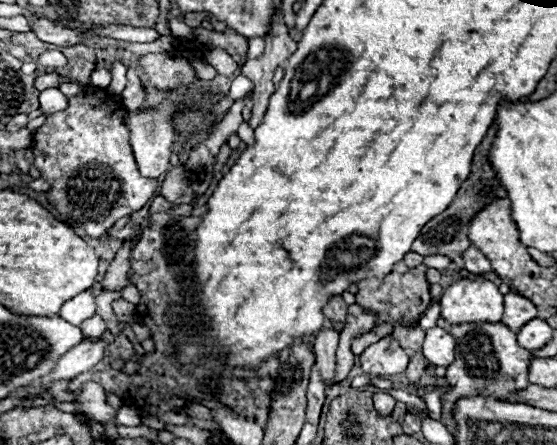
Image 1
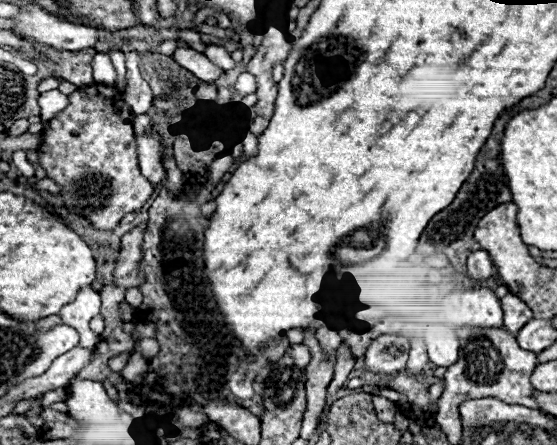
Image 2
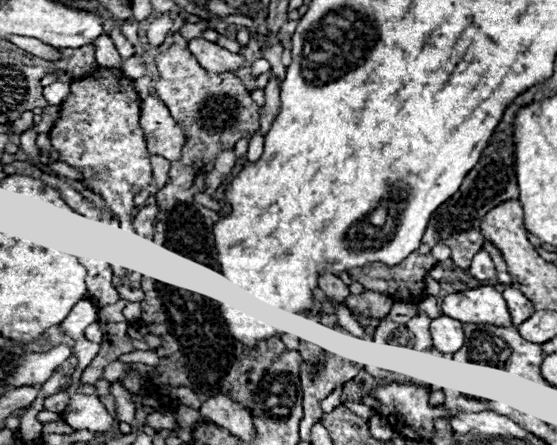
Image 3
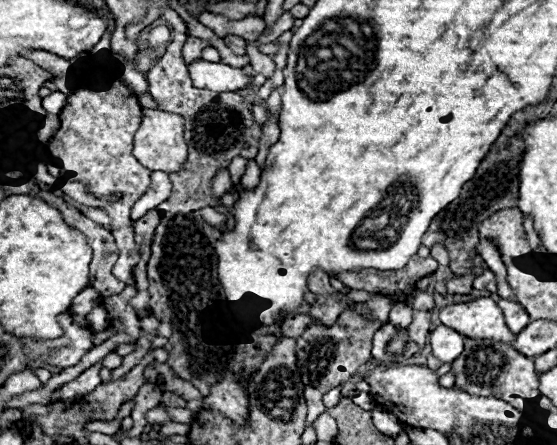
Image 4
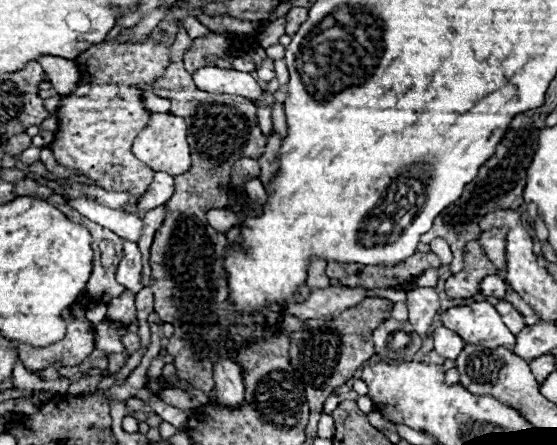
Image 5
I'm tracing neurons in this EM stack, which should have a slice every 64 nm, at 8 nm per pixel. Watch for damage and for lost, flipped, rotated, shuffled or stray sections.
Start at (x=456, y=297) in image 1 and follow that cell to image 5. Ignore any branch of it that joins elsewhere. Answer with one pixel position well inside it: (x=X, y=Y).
(x=479, y=322)

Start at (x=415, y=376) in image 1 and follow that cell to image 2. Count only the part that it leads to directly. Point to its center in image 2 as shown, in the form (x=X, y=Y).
(x=418, y=361)

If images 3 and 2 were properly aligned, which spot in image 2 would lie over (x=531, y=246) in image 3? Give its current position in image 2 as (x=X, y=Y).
(x=529, y=252)

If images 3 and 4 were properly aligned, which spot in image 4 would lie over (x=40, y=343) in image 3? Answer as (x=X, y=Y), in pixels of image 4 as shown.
(x=44, y=330)

